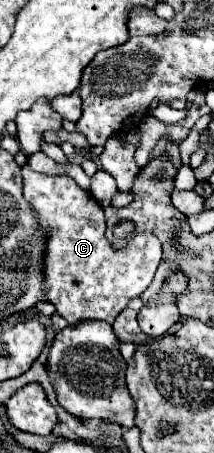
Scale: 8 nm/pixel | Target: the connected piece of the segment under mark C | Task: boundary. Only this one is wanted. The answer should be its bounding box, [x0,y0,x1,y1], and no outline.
[22,164,162,324]

